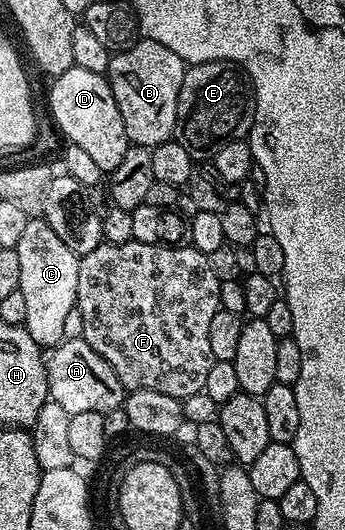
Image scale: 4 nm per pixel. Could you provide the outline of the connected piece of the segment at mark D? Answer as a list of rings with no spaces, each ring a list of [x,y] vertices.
[[[72,67],[61,76],[51,81],[52,89],[48,92],[48,108],[52,111],[52,120],[60,127],[60,132],[67,143],[78,146],[96,163],[102,174],[118,170],[122,157],[130,147],[126,126],[114,102],[112,87],[108,85],[107,75],[99,76],[91,70]]]

